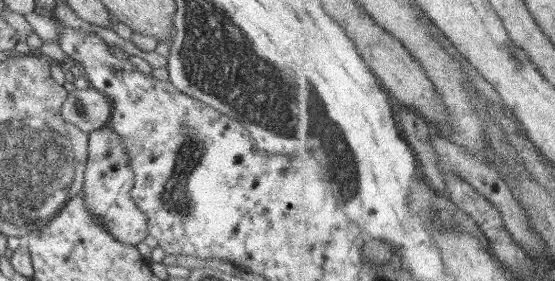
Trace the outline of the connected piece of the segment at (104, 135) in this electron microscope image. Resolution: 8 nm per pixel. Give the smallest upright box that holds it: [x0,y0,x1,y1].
[84,125,148,246]

